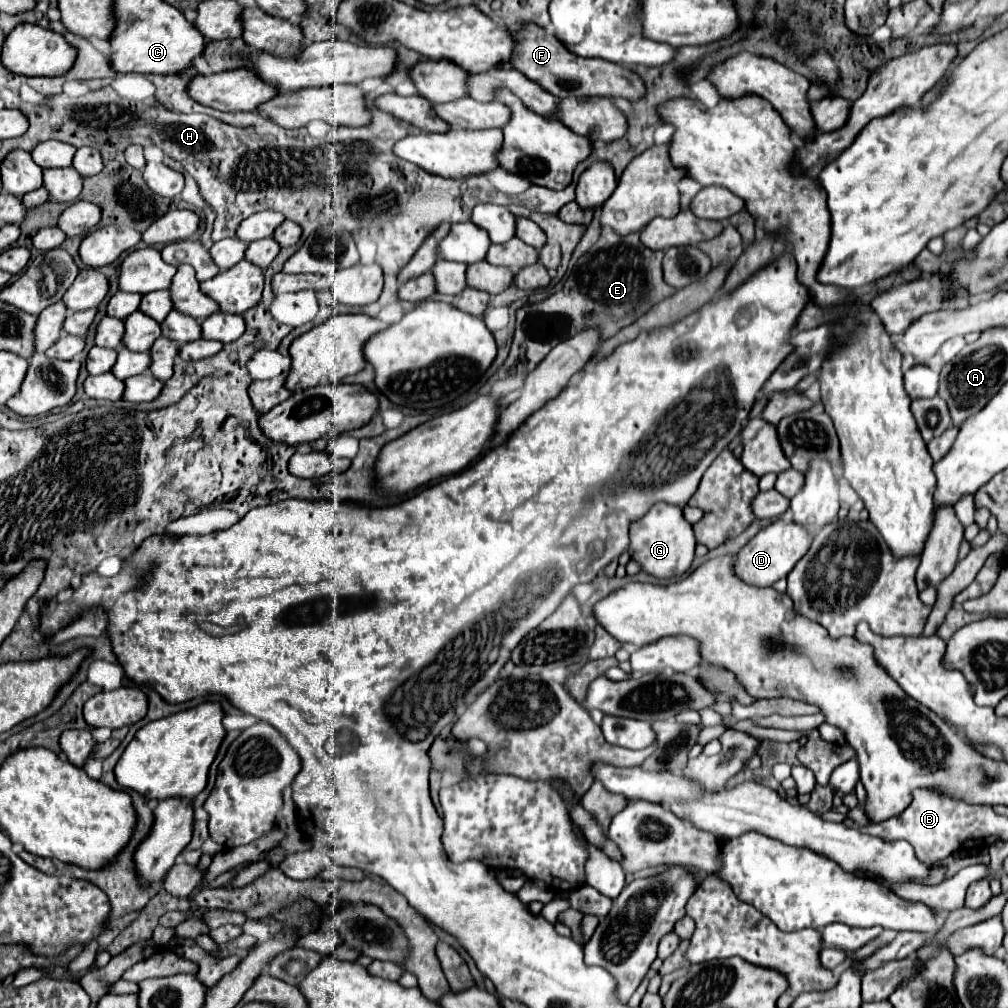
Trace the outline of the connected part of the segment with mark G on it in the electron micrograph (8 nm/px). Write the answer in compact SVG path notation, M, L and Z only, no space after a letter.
M655 503L641 519L631 523L631 557L651 575L667 579L683 575L695 555L695 535L691 525L683 519L683 511L677 505Z

